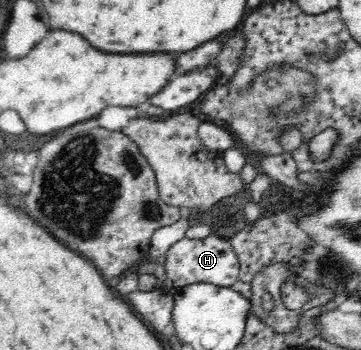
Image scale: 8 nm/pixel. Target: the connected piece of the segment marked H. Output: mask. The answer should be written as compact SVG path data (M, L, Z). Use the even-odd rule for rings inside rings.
M217 232L209 234L208 238L202 238L202 240L188 240L188 238L184 238L177 244L174 244L166 252L165 256L165 276L178 288L198 282L229 287L238 280L238 276L240 275L240 264L231 243Z

